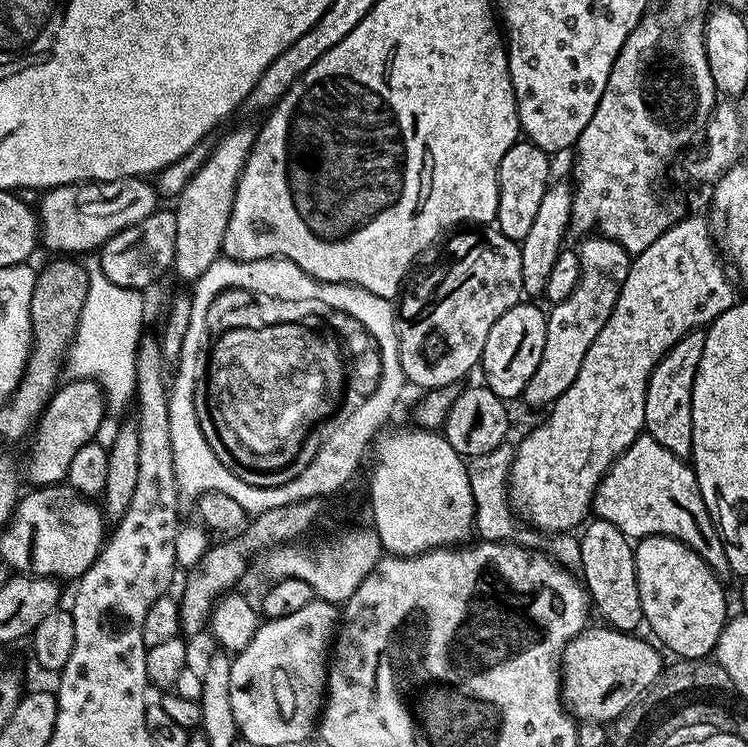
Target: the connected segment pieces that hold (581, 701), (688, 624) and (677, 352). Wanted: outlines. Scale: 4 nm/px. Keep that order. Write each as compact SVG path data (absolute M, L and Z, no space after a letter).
M593 626L585 627L584 631L579 632L577 636L573 636L562 649L562 700L566 705L567 711L571 713L577 721L580 722L611 722L618 719L634 701L641 699L647 689L660 677L660 669L662 661L660 656L647 644L644 640L639 640L639 635L622 632L618 628L611 626L603 626L604 628L592 628Z
M645 536L634 551L643 623L652 627L653 634L673 652L673 657L707 657L715 649L730 616L721 577L696 551L672 536Z
M697 330L686 334L656 364L656 369L648 379L646 390L646 414L644 427L647 435L658 442L658 446L666 446L675 456L691 457L694 442L694 414L692 413L692 391L698 362L702 362L702 346L704 332Z

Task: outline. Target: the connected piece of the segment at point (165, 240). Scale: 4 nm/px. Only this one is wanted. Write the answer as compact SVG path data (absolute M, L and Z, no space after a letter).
M157 210L142 218L137 224L131 224L112 235L99 249L98 266L114 282L123 288L144 290L147 284L156 280L159 272L173 267L175 258L176 213L175 211Z

